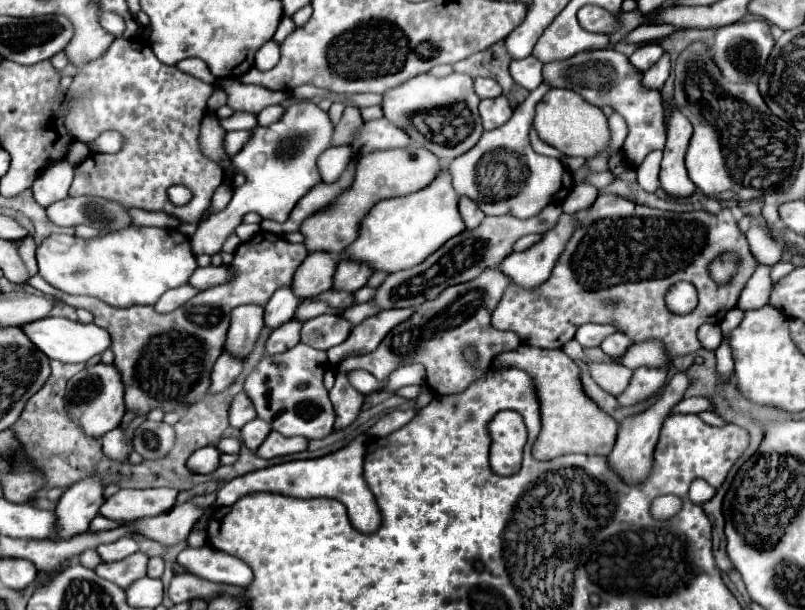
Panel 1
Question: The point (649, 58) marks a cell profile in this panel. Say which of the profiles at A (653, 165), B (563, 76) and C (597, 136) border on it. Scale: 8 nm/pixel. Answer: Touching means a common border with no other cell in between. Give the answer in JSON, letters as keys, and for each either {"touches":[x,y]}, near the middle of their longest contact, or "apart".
{"A":"apart","B":{"touches":[633,66]},"C":"apart"}

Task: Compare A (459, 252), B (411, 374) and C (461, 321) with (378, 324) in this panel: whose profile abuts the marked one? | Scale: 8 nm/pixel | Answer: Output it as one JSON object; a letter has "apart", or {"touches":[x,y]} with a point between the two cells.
{"A":{"touches":[398,307]},"B":"apart","C":{"touches":[379,344]}}

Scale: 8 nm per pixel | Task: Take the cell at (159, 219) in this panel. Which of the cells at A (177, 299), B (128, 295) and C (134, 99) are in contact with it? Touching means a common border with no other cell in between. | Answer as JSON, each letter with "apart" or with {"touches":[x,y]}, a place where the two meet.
{"A":"apart","B":{"touches":[153,226]},"C":{"touches":[156,211]}}

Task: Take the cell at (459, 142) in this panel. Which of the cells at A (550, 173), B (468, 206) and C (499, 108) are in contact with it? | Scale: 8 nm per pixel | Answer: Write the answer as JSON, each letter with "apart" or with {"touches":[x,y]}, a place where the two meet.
{"A":{"touches":[467,150]},"B":"apart","C":{"touches":[480,116]}}

